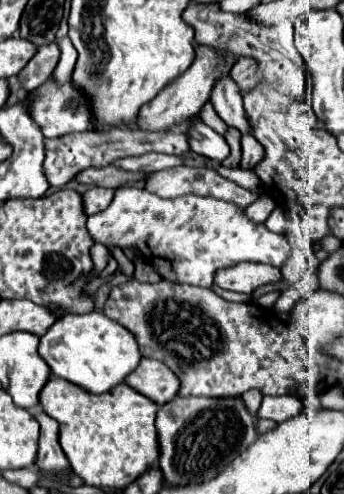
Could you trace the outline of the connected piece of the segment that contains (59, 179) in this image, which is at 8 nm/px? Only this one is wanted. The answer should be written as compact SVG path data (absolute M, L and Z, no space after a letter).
M190 117L182 121L180 125L174 125L166 131L146 131L146 129L130 129L130 127L118 127L106 133L96 133L92 129L86 129L82 133L70 133L68 137L56 137L46 139L46 159L44 159L44 175L52 187L64 187L70 181L76 179L76 173L88 169L88 167L106 167L118 159L132 157L132 155L144 155L150 151L156 153L174 153L174 155L186 155L190 151L188 145L188 133L196 117Z

